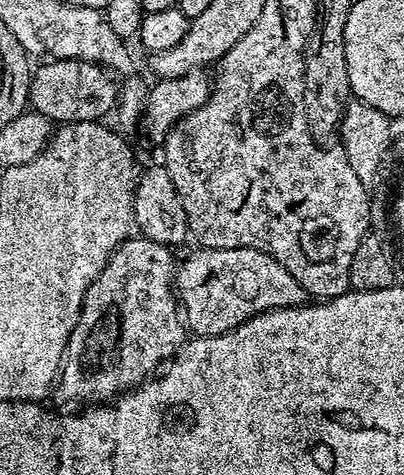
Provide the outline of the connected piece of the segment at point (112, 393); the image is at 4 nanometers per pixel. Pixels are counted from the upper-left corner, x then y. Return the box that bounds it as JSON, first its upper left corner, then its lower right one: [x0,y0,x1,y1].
[53,235,185,411]

